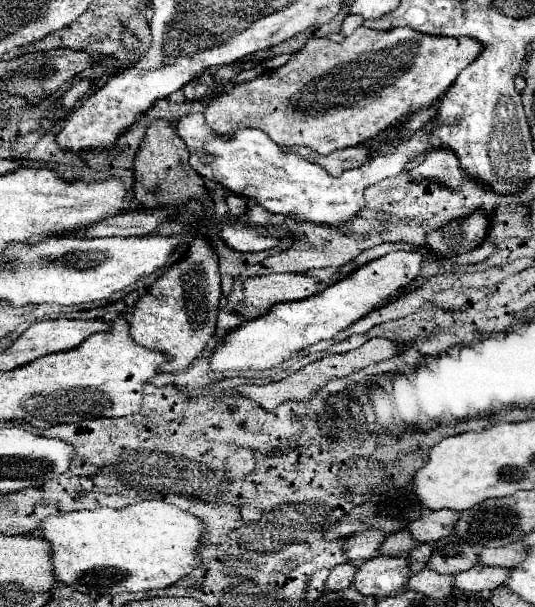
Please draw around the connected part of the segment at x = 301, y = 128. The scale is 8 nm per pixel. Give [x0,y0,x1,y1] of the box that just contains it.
[204,27,480,155]

